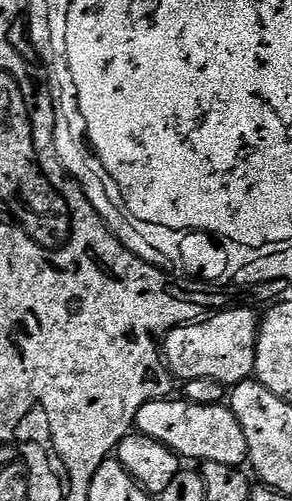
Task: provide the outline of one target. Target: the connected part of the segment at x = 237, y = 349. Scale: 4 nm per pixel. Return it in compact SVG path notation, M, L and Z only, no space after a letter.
M225 308L196 320L194 324L180 324L162 337L163 363L176 381L212 380L225 386L234 386L254 377L255 341L261 323L260 313L255 313L251 308Z

